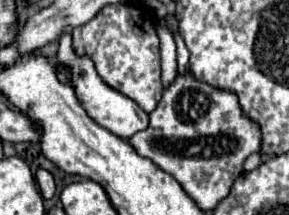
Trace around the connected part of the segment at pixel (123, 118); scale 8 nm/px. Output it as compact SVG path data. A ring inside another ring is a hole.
M64 33L60 37L60 49L58 49L58 67L60 67L60 81L70 79L72 85L76 87L78 99L82 103L82 107L86 109L86 113L104 129L112 131L114 135L122 137L122 139L130 139L134 133L144 131L148 127L148 115L128 97L124 97L122 93L116 93L112 87L108 87L96 73L94 63L88 57L76 57L76 53L72 51L72 35ZM64 67L72 67L72 75L64 73Z

